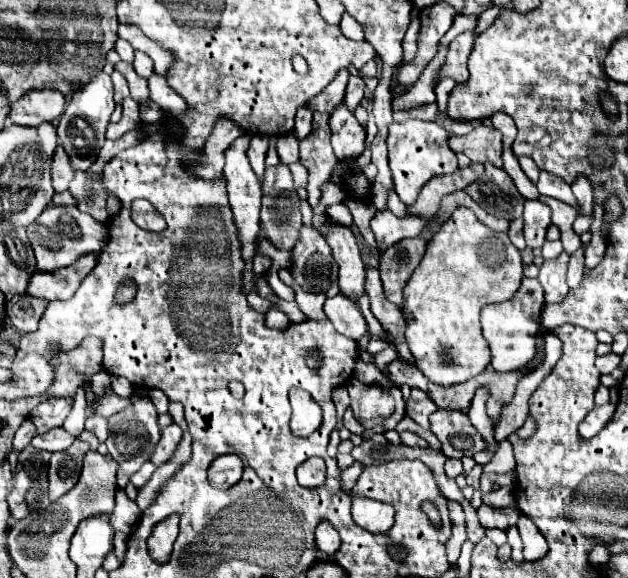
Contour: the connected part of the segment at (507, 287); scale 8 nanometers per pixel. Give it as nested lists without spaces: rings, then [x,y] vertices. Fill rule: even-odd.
[[[458,207],[440,227],[440,231],[428,241],[418,269],[412,273],[404,287],[402,311],[406,319],[406,343],[414,355],[414,365],[424,373],[428,381],[450,387],[480,375],[490,365],[490,349],[480,329],[480,311],[488,303],[512,299],[520,287],[520,281],[522,257],[512,241],[508,241],[508,235],[488,229],[468,207]]]

